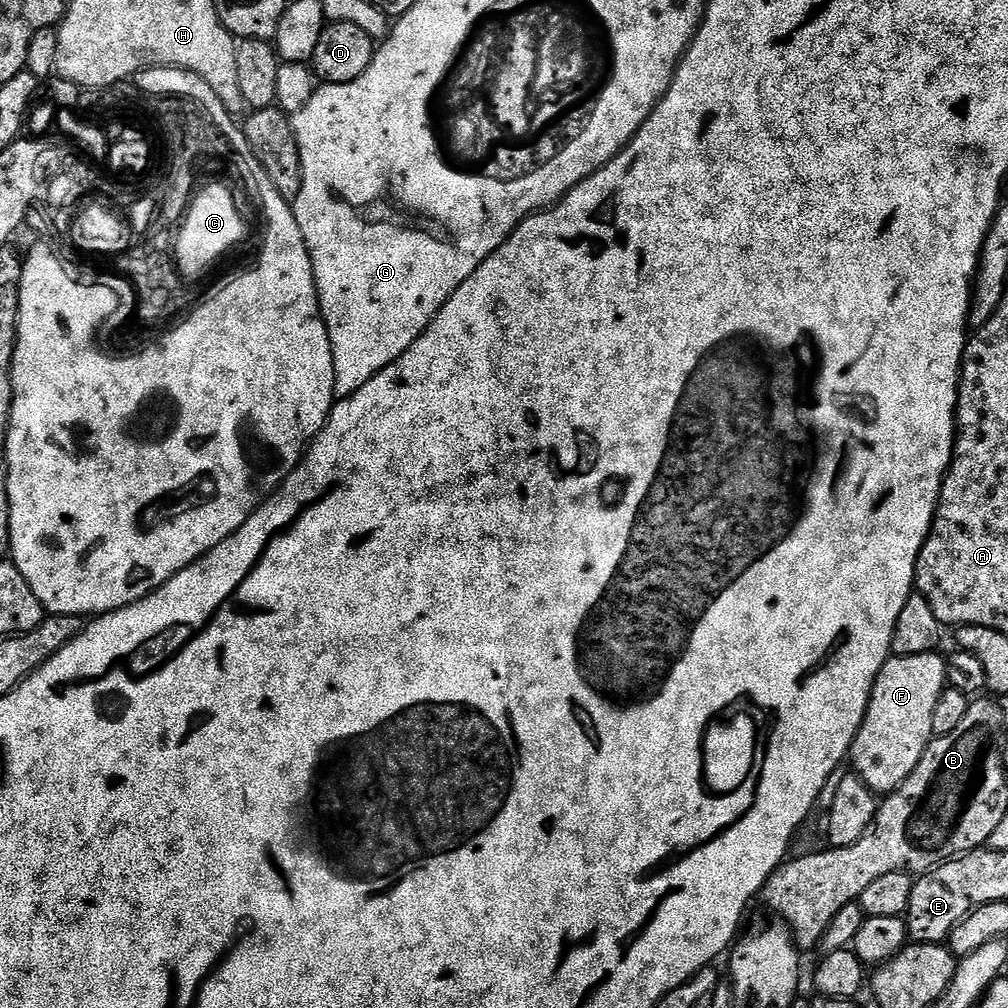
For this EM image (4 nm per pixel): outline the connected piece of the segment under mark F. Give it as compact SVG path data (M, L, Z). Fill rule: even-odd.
M939 651L913 656L889 655L874 682L864 721L854 738L850 753L850 764L852 760L853 766L856 767L853 768L855 775L860 776L872 792L887 794L898 790L898 786L902 786L902 782L906 782L906 778L914 774L914 766L918 766L922 754L934 739L934 706L938 706L938 698L943 694L948 679L948 665L945 657L940 655Z

